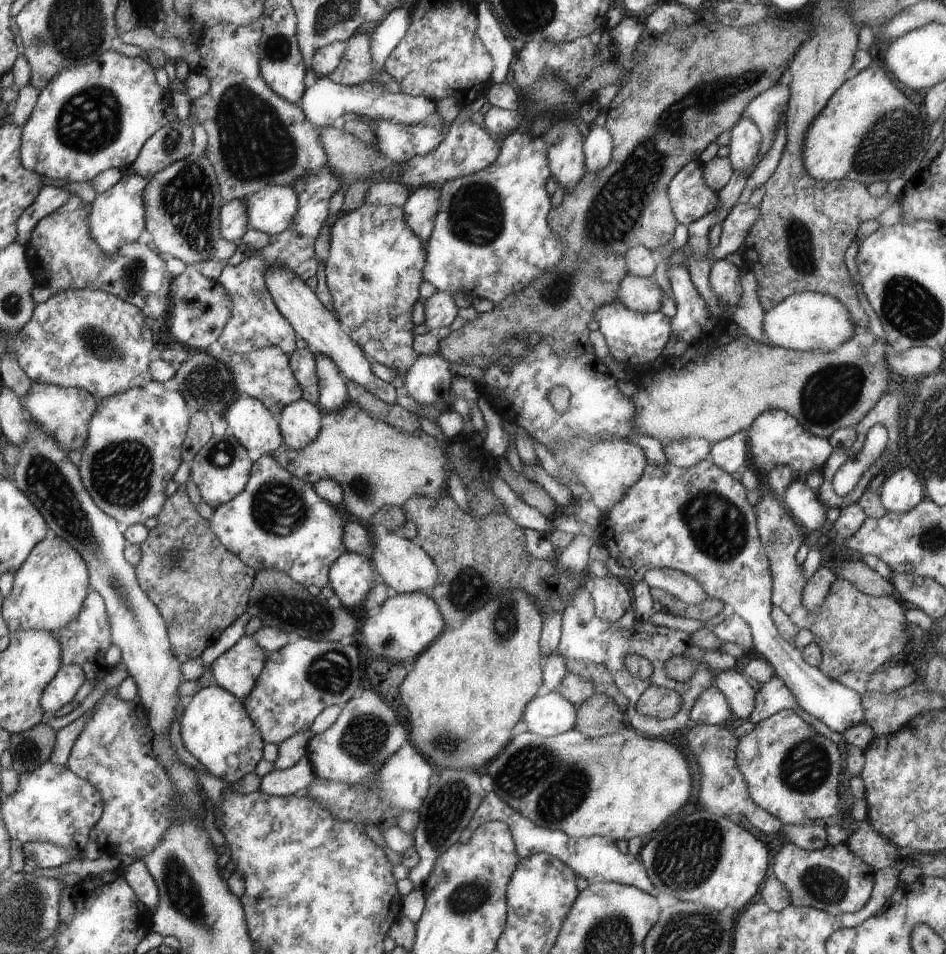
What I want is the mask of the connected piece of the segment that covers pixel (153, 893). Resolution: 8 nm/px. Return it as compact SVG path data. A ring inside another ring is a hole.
M138 860L128 865L122 875L127 879L132 890L138 895L140 902L150 908L150 914L154 914L159 901L159 890L156 881L148 872L147 866Z

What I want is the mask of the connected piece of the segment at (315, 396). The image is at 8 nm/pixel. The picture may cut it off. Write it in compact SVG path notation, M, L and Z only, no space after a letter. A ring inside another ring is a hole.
M296 349L290 354L291 369L303 389L303 399L317 404L319 400L319 380L315 370L315 364L318 361L316 354L310 349Z

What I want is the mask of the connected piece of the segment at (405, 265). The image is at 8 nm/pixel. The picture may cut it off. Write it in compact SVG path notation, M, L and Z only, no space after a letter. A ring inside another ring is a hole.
M363 204L349 213L340 213L329 230L330 254L325 264L327 286L340 314L340 322L348 327L351 337L368 351L374 362L393 369L396 374L391 384L402 393L405 376L418 361L419 351L412 348L414 322L412 309L420 298L418 286L422 284L422 268L427 264L427 249L423 239L408 226L401 206Z

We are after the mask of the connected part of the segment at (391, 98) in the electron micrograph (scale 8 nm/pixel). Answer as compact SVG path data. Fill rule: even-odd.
M318 76L313 86L306 87L298 106L304 111L306 118L317 127L334 127L334 123L348 113L357 114L359 117L380 118L403 125L419 125L427 121L428 117L437 113L437 106L433 98L415 97L404 93L391 93L385 91L374 81L364 84L346 86L336 83L328 77Z

